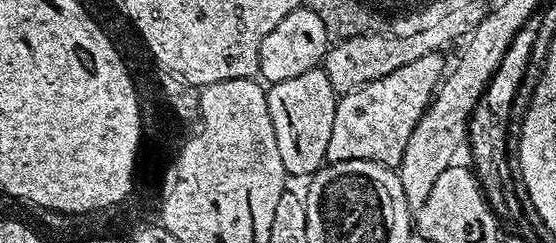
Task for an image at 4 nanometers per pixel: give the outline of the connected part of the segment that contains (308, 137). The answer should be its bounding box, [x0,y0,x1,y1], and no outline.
[266,67,336,177]

